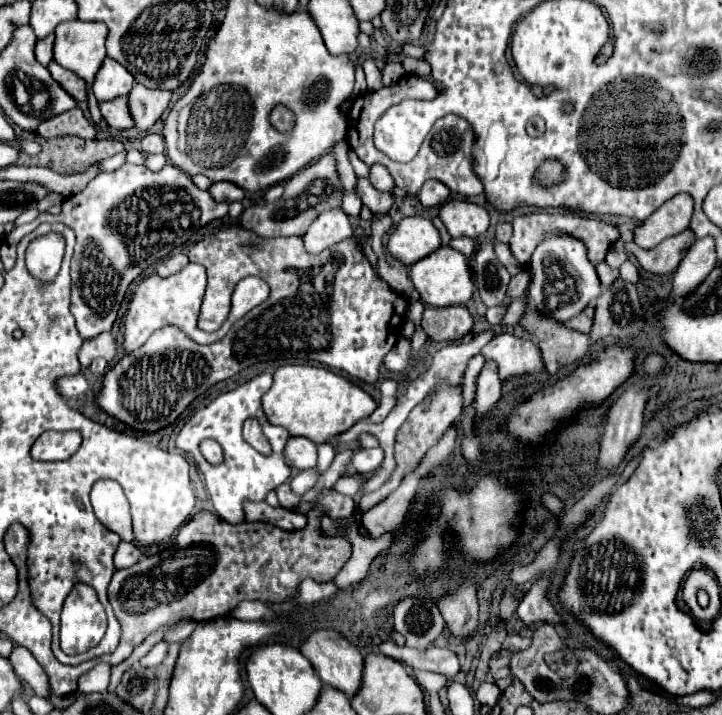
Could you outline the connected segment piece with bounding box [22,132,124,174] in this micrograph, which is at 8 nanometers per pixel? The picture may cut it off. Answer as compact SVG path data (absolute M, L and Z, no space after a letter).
M32 132L32 140L42 146L42 152L36 158L22 154L22 166L46 166L62 174L74 174L86 170L92 162L110 158L124 150L124 144L118 140L84 140L78 136L64 138L40 138L40 134Z

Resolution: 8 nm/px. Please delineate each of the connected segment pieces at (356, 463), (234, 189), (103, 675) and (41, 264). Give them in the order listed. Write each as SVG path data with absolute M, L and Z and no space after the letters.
M370 448L370 450L360 450L352 456L352 460L346 464L346 470L342 476L354 476L354 474L368 474L374 472L384 460L384 450L378 448Z
M216 182L210 188L210 194L214 196L214 200L218 202L234 202L234 200L242 200L244 198L244 190L240 190L240 186L230 184L230 182Z
M96 664L90 672L80 676L78 692L82 692L82 694L102 692L102 690L106 690L108 680L110 680L110 666L108 664Z
M44 234L30 242L26 250L26 266L38 280L54 280L64 258L64 236Z

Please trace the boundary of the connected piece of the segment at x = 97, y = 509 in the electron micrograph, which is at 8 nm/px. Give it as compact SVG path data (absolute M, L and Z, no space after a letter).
M98 480L90 494L96 518L116 532L124 542L134 542L134 532L130 524L128 500L122 492L122 486L114 480Z

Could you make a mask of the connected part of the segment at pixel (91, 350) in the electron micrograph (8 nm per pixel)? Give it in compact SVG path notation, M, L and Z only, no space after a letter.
M104 332L104 334L92 338L90 342L88 342L88 340L84 342L82 348L80 348L78 358L80 364L82 364L82 368L88 368L94 358L100 356L100 358L112 362L112 360L116 358L116 354L118 354L116 338L114 338L110 332Z

